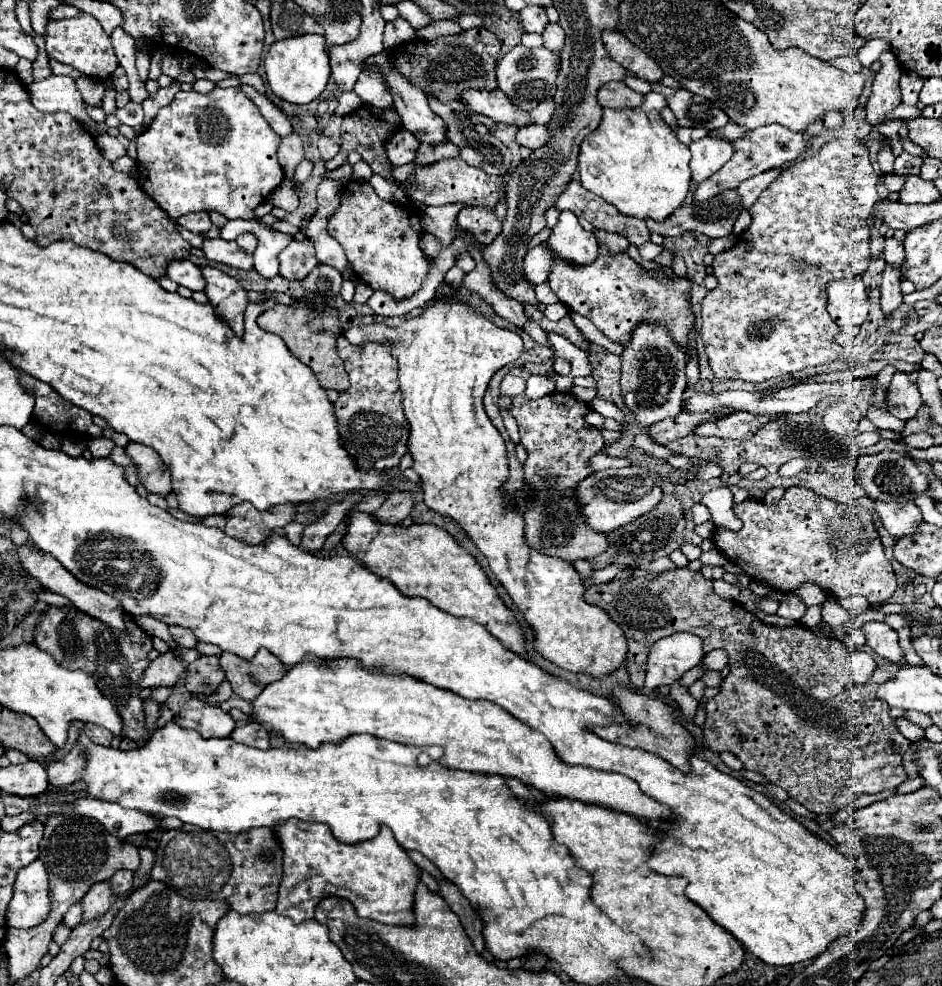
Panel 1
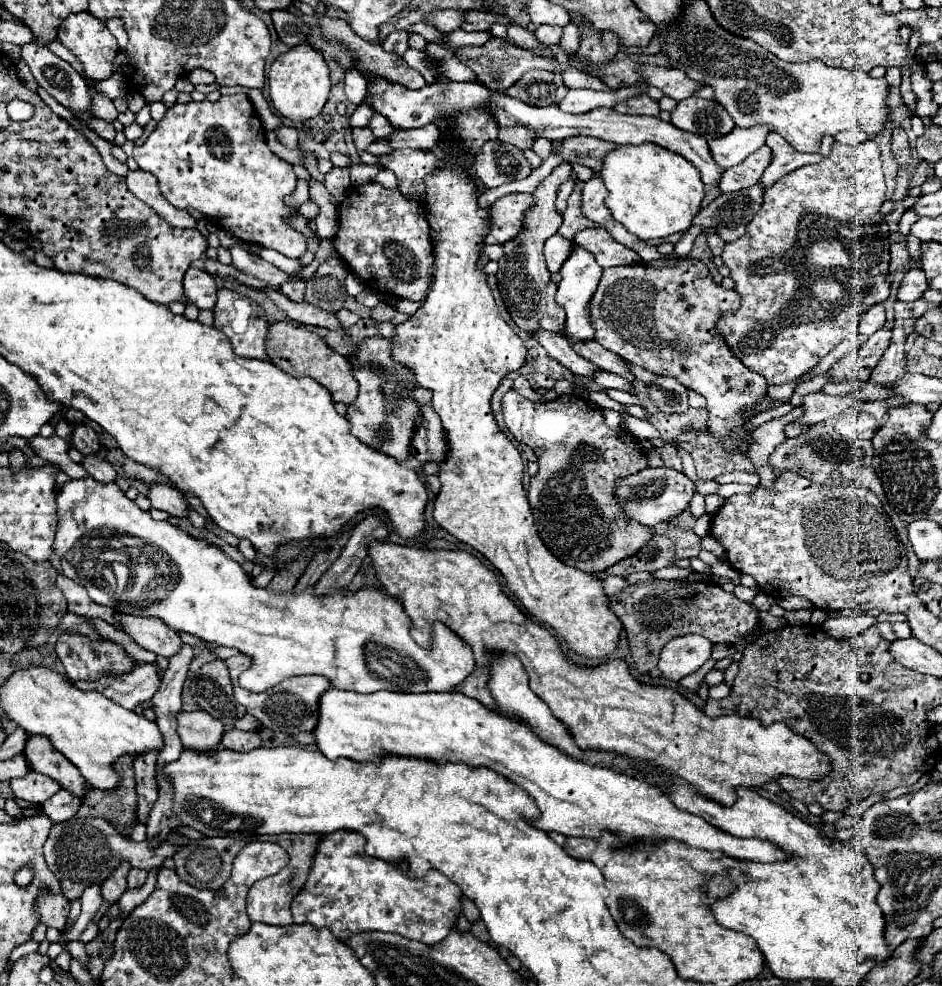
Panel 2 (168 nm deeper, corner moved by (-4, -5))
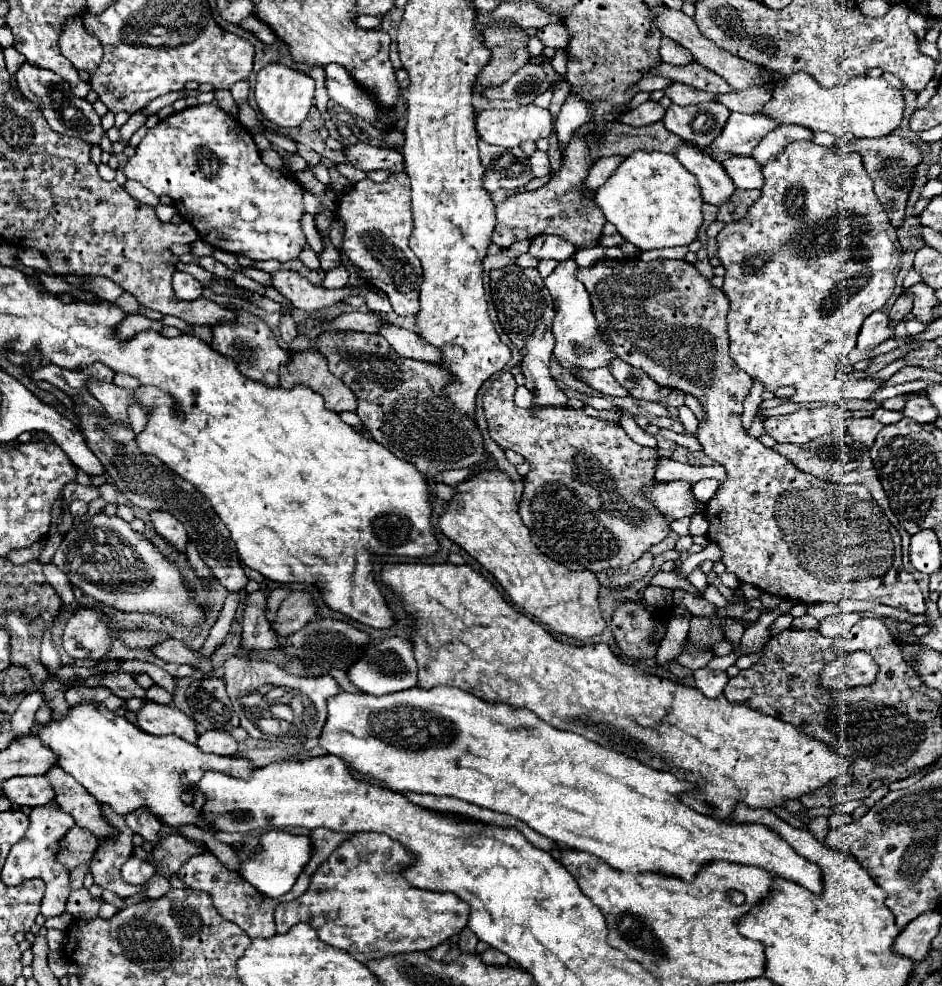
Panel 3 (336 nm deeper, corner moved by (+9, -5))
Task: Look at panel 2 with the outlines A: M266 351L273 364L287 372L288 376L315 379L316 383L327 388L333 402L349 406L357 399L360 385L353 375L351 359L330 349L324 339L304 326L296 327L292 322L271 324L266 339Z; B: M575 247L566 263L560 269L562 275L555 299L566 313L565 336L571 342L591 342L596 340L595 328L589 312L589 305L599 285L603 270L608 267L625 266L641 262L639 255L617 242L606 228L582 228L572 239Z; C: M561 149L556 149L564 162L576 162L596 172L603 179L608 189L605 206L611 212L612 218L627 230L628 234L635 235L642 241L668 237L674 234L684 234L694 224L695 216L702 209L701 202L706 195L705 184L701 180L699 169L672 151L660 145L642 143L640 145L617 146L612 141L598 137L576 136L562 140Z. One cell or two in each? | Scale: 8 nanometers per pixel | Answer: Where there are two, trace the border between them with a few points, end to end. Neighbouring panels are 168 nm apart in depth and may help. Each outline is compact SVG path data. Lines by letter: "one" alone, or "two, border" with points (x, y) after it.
A: one
B: two, border (576, 244), (586, 249), (603, 269)
C: two, border (618, 146), (603, 159), (602, 169), (596, 172)

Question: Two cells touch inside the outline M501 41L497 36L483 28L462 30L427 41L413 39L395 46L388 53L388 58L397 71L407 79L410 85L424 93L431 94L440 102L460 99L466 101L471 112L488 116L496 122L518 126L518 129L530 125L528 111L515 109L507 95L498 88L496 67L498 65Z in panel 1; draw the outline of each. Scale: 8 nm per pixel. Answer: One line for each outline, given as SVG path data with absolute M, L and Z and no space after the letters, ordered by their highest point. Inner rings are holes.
M475 27L463 29L461 33L438 36L431 41L413 39L392 48L388 58L410 85L446 103L460 99L462 93L468 90L491 91L498 88L496 67L499 51L501 41L497 36L485 27Z
M496 88L495 90L468 90L462 93L460 101L466 101L471 112L488 116L496 122L518 126L518 129L530 125L528 111L515 109L507 95Z

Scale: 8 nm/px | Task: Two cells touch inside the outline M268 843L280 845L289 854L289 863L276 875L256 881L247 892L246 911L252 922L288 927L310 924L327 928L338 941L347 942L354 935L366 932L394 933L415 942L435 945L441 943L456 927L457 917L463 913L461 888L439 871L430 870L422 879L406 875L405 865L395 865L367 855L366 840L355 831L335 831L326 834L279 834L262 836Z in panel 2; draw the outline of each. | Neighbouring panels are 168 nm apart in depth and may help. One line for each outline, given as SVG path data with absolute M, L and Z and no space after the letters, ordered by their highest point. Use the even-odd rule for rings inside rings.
M335 831L322 836L309 876L302 891L293 898L290 910L293 923L327 928L338 941L347 942L354 935L366 932L394 933L415 942L435 945L441 943L456 927L457 917L463 913L461 888L439 871L430 870L422 879L406 875L405 865L395 865L367 855L366 840L355 831Z
M279 834L260 838L268 843L280 845L289 854L289 863L276 875L259 879L249 889L246 911L250 921L278 927L294 925L290 905L293 898L304 888L321 838L322 835L319 834Z

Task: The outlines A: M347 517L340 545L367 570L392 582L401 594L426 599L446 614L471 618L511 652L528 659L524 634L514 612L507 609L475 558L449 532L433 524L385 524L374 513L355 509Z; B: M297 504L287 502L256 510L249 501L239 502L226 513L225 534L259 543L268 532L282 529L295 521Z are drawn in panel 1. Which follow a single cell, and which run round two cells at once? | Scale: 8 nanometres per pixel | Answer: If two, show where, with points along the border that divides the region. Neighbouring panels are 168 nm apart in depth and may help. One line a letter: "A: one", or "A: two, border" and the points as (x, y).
A: one
B: one

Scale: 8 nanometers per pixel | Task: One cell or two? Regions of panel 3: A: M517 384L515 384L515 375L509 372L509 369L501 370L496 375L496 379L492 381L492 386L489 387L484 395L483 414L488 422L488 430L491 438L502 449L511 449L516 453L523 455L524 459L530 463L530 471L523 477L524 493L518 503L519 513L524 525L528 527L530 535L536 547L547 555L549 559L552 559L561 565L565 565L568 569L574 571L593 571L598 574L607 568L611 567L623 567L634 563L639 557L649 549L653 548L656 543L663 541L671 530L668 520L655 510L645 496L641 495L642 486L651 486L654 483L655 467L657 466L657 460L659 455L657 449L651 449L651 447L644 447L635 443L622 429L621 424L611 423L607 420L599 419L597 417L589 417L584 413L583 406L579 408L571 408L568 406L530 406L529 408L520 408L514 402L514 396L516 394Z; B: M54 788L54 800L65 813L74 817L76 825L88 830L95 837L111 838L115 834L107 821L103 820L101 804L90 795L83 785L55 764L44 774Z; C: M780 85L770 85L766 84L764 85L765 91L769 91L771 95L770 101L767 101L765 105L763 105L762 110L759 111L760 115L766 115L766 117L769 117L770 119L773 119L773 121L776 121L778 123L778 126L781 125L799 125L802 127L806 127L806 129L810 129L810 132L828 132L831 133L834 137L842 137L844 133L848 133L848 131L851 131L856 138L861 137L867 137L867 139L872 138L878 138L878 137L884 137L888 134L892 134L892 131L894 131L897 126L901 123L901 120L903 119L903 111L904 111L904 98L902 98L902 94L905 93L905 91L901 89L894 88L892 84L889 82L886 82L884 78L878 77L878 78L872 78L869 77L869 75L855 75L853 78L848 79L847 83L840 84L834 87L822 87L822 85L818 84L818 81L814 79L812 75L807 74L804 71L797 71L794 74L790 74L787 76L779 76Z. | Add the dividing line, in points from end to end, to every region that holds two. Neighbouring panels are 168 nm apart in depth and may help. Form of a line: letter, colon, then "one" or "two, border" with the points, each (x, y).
A: one
B: one
C: one

